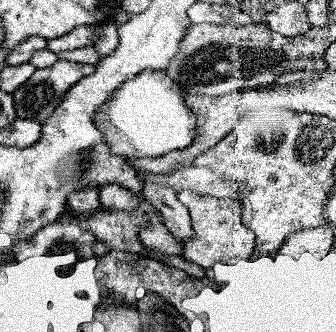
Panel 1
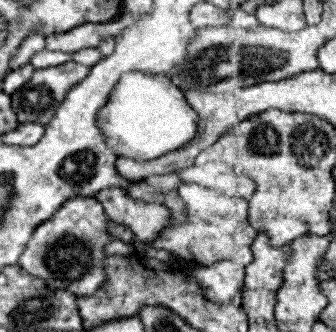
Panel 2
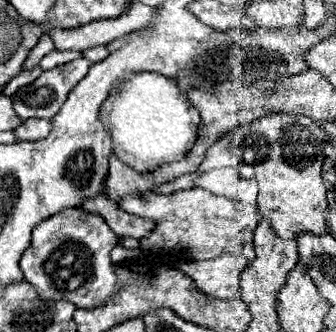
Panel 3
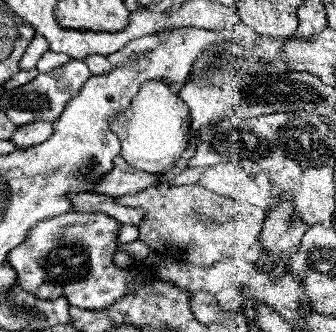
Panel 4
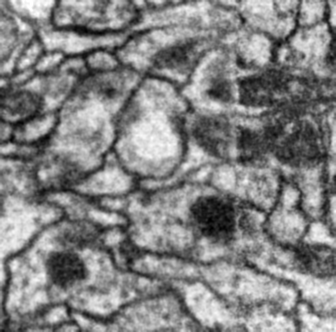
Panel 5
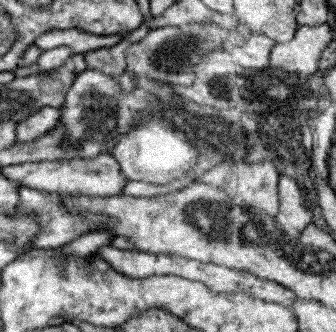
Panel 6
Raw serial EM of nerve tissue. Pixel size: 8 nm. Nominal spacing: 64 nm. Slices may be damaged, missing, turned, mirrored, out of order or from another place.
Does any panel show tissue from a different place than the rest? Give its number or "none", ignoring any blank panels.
none

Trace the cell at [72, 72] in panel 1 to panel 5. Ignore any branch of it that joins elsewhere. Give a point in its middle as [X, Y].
[44, 93]

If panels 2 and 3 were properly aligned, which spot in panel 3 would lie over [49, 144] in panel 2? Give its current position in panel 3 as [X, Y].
[51, 140]

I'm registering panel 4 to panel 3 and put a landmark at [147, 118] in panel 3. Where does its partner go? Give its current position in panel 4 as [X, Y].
[151, 127]

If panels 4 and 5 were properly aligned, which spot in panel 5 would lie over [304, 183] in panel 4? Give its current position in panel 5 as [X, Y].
[298, 183]

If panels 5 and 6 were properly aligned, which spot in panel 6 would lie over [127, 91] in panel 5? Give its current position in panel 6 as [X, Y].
[128, 93]

